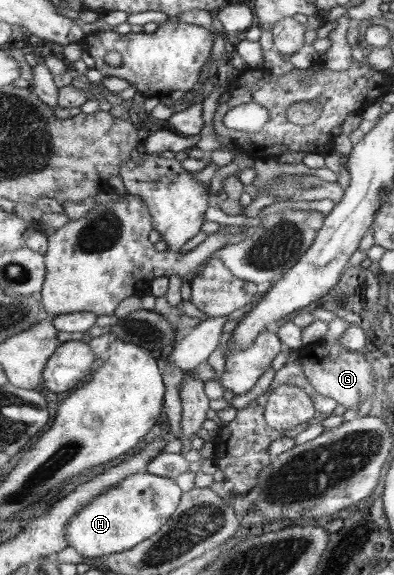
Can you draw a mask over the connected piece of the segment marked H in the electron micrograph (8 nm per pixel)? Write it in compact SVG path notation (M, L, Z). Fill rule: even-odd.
M135 473L125 477L119 485L101 492L81 508L68 525L67 543L85 558L105 558L136 548L149 537L156 536L174 516L179 506L181 489L174 479L157 474Z

